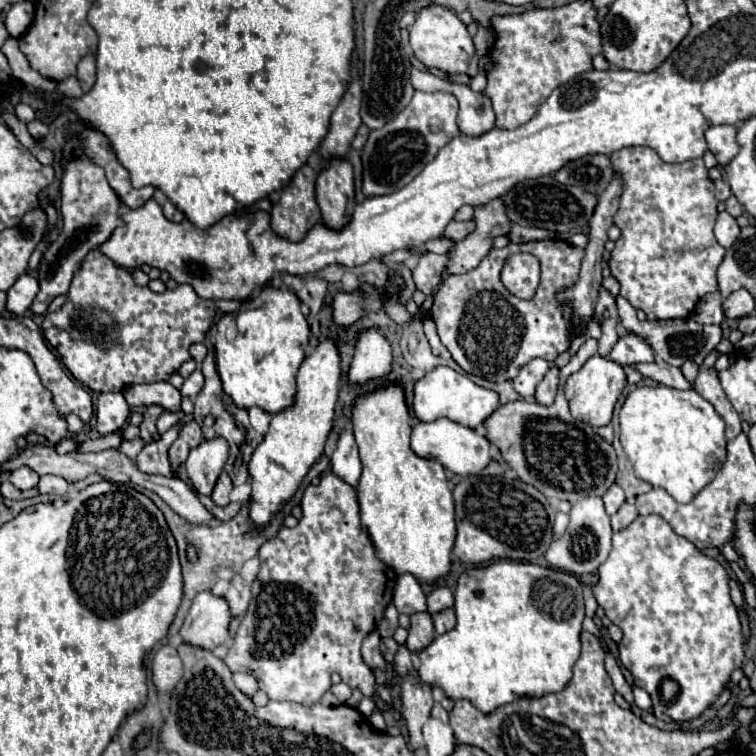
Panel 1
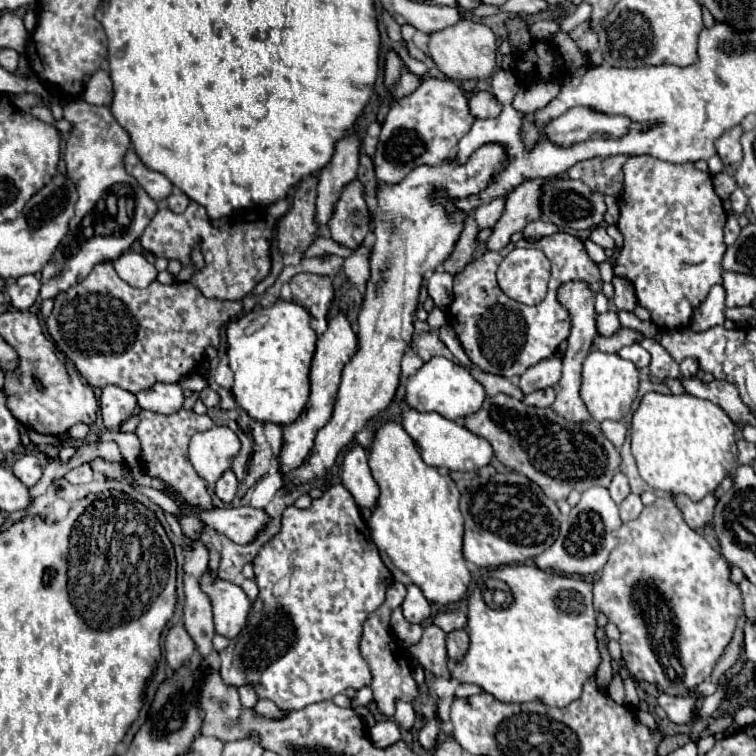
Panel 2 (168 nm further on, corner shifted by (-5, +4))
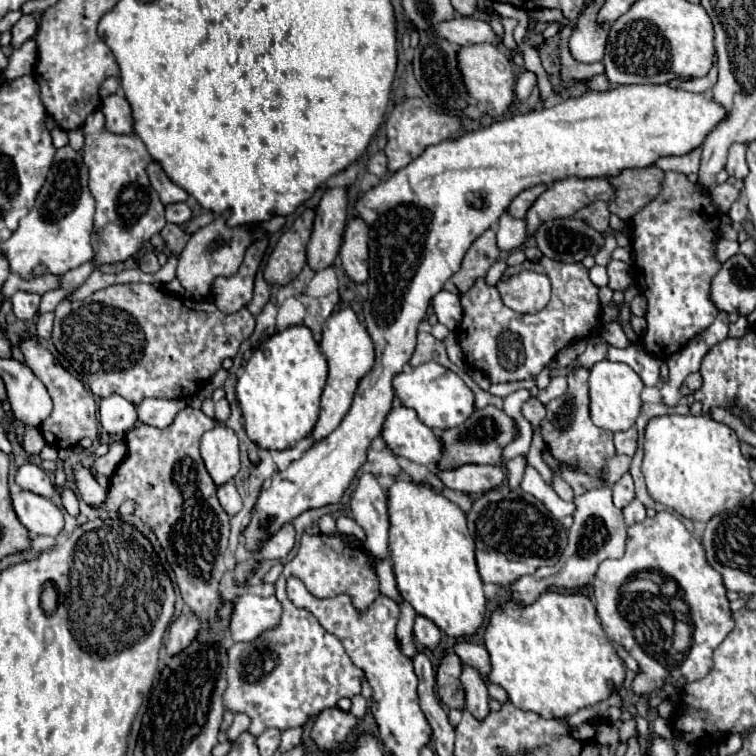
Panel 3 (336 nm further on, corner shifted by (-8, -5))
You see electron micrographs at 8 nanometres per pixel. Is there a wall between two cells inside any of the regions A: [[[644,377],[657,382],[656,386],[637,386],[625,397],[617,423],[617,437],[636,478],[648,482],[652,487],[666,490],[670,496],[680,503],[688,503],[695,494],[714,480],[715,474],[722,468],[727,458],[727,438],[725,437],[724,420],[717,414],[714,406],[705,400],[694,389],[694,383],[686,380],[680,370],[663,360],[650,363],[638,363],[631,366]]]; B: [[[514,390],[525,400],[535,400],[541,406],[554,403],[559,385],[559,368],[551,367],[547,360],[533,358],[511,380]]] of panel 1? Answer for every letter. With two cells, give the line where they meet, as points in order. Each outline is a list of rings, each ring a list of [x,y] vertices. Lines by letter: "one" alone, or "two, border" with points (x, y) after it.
A: two, border (657, 384), (661, 383), (676, 389), (693, 389)
B: two, border (551, 367), (537, 384), (532, 398)

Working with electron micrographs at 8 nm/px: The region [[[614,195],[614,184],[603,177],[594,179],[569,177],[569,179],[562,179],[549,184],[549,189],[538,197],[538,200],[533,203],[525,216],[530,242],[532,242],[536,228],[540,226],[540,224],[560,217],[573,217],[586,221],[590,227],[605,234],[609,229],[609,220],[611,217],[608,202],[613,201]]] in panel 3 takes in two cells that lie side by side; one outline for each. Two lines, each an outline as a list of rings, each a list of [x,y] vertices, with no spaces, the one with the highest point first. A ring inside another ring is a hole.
[[[569,177],[569,179],[562,179],[549,184],[549,189],[542,193],[538,200],[530,207],[525,220],[529,232],[529,240],[532,242],[536,228],[545,221],[551,219],[558,219],[560,217],[572,217],[576,211],[580,211],[587,205],[597,201],[613,201],[615,195],[614,184],[607,178],[594,178],[594,179],[580,179]]]
[[[597,201],[591,203],[591,205],[587,205],[580,211],[576,211],[572,217],[586,221],[586,223],[589,223],[590,227],[605,234],[609,229],[611,213],[608,208],[608,202]]]

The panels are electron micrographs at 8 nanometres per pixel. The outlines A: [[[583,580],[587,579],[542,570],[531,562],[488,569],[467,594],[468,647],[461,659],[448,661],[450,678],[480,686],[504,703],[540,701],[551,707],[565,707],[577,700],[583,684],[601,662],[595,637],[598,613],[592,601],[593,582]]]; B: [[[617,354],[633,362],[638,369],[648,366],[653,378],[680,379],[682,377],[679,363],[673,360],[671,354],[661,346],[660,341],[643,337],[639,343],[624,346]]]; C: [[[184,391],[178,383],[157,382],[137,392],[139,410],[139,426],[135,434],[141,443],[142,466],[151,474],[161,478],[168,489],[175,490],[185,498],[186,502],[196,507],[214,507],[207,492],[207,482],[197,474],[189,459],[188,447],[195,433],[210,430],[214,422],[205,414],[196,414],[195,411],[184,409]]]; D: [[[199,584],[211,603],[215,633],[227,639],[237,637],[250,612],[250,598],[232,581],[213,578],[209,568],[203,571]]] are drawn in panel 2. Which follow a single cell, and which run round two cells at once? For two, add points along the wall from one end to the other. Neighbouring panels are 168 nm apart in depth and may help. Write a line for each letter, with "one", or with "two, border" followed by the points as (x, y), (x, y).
A: one
B: two, border (637, 343), (651, 355), (649, 367)
C: two, border (183, 408), (181, 407), (177, 411), (167, 414), (151, 409), (139, 409)
D: one

